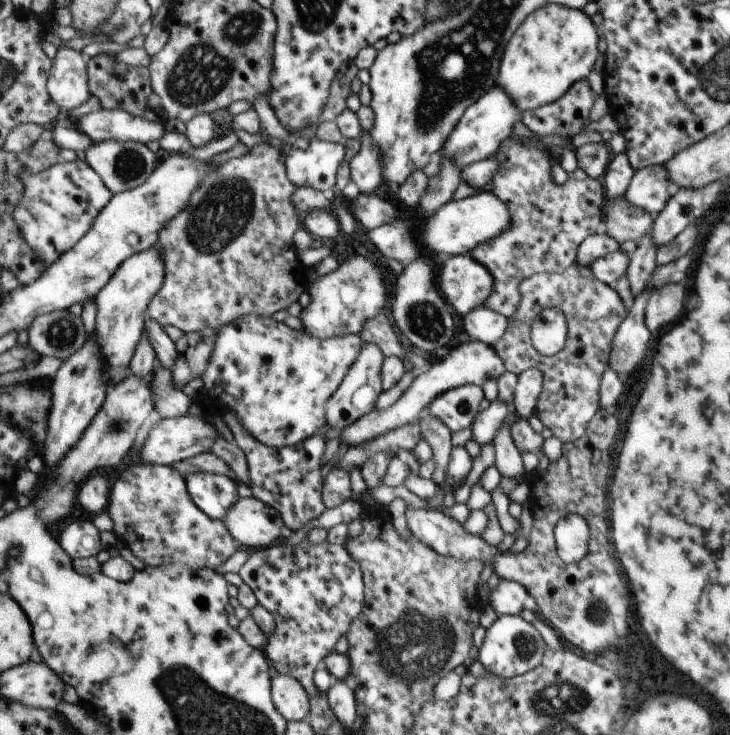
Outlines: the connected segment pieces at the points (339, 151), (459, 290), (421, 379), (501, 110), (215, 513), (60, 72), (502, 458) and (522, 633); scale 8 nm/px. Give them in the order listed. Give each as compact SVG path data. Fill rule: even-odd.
M295 136L291 143L285 158L289 179L297 186L310 186L322 193L336 188L337 171L345 161L345 144Z
M472 255L448 257L448 260L442 264L442 268L437 272L440 272L437 274L436 280L441 296L463 317L476 307L484 306L488 297L495 291L495 280L492 273Z
M471 340L468 344L452 348L450 354L448 353L444 360L431 365L423 372L418 372L412 384L392 406L384 408L384 410L373 409L369 414L358 418L357 422L344 429L340 437L341 442L344 442L346 446L358 446L358 444L368 442L376 436L384 436L394 428L418 422L426 408L430 406L430 402L438 394L464 385L483 387L487 380L498 380L499 376L502 376L506 370L502 357L492 345Z
M495 84L489 93L486 93L465 110L465 114L458 121L456 129L450 133L449 140L445 142L445 149L439 155L440 161L454 161L462 168L496 155L501 144L506 139L511 138L513 126L521 116L522 112L511 96L501 86Z
M194 472L185 477L194 502L217 520L226 518L234 502L244 493L233 475Z
M66 48L53 60L53 76L49 81L50 93L64 112L76 110L92 99L90 90L89 58L84 51Z
M503 425L494 437L492 442L494 446L496 461L495 467L500 471L504 478L526 478L527 472L522 463L522 454L515 445L511 435L511 430Z
M500 615L486 629L476 659L484 665L488 673L507 679L535 669L544 660L546 649L542 635L530 622L520 616Z

